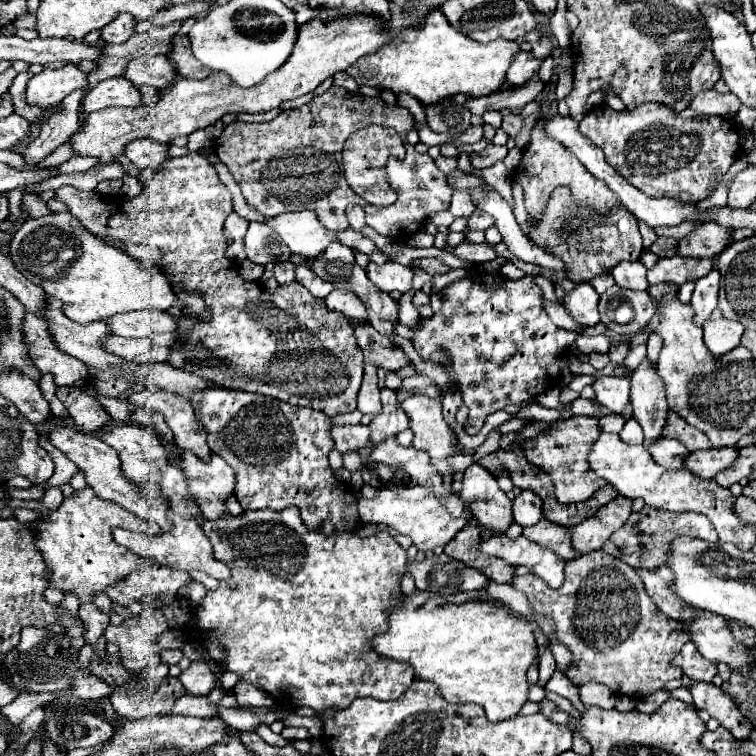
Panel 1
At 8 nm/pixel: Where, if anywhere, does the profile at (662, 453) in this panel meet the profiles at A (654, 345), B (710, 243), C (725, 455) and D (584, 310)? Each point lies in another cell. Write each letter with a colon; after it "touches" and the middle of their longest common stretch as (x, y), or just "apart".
A: apart
B: apart
C: touches (683, 460)
D: apart

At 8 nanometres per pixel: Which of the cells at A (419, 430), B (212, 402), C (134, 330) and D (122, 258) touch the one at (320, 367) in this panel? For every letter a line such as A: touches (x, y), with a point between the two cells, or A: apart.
A: apart
B: touches (275, 399)
C: touches (178, 324)
D: touches (86, 227)

